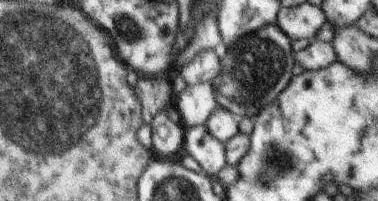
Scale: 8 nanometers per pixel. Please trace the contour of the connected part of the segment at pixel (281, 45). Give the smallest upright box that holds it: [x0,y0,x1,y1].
[212,24,295,119]

